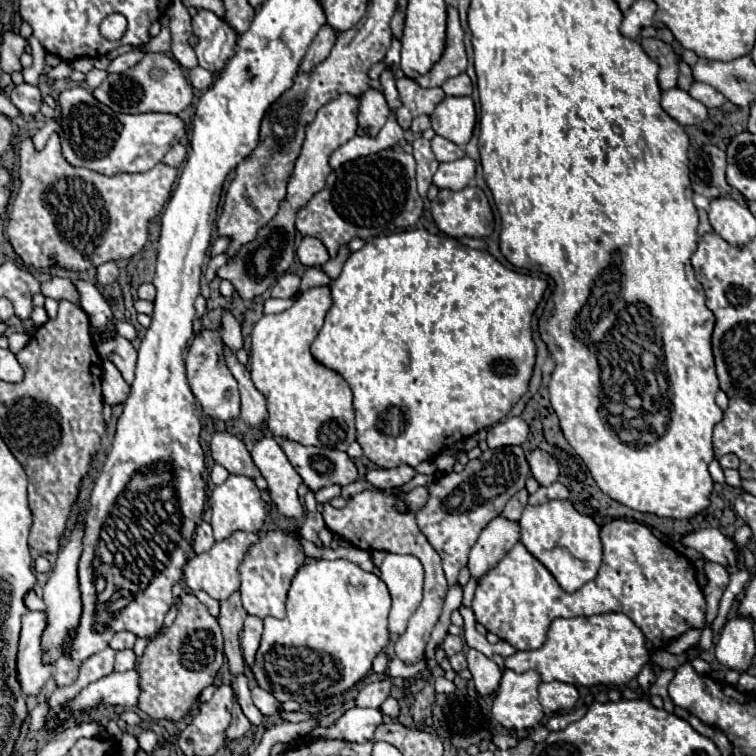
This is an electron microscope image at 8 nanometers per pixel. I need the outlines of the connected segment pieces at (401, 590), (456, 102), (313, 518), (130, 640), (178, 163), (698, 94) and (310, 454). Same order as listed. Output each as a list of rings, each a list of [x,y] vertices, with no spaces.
[[[386,553],[380,567],[380,579],[386,583],[392,597],[388,627],[392,633],[402,635],[406,631],[410,615],[422,601],[424,569],[412,555]]]
[[[446,97],[430,115],[432,129],[456,145],[466,145],[476,123],[472,97]]]
[[[318,511],[308,512],[305,522],[301,526],[300,536],[305,540],[313,542],[316,546],[322,546],[318,531],[323,527],[325,527],[325,523],[322,514]]]
[[[118,631],[112,641],[110,641],[110,647],[120,651],[120,649],[132,649],[134,647],[134,641],[136,641],[136,635],[130,633],[130,631]]]
[[[174,145],[166,155],[164,155],[164,159],[162,159],[162,163],[166,163],[166,165],[170,165],[170,167],[182,167],[182,163],[184,163],[184,159],[186,159],[186,149],[182,147],[182,145]]]
[[[692,83],[692,87],[688,89],[688,93],[690,93],[696,101],[704,103],[706,107],[720,107],[720,105],[726,101],[720,91],[716,91],[714,87],[710,87],[710,85],[706,85],[706,83]]]
[[[280,441],[280,447],[304,485],[314,493],[330,485],[344,487],[358,479],[358,469],[344,451],[292,445],[292,441]]]

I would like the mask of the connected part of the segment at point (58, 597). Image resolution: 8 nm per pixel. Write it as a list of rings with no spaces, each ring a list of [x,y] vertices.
[[[82,523],[70,533],[68,543],[60,549],[56,565],[52,569],[52,575],[48,577],[44,585],[44,603],[46,603],[46,615],[48,615],[48,627],[42,635],[44,645],[44,661],[54,663],[56,657],[62,653],[62,643],[66,641],[66,635],[76,629],[76,621],[80,621],[80,591],[78,591],[78,559],[80,559],[80,533],[84,533]]]

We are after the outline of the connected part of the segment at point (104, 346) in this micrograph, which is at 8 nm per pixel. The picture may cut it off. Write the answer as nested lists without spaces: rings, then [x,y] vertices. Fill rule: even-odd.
[[[104,335],[104,341],[96,345],[98,353],[112,361],[118,371],[122,373],[124,381],[126,383],[132,383],[134,381],[134,367],[136,367],[136,349],[132,347],[130,341],[126,341],[124,337],[116,335],[116,337],[108,337]]]

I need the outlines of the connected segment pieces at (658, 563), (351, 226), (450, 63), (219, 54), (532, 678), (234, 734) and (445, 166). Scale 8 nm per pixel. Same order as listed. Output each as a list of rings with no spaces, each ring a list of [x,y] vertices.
[[[614,519],[602,525],[600,539],[604,545],[600,571],[596,579],[572,595],[560,589],[552,573],[548,575],[524,545],[516,543],[500,565],[488,571],[478,583],[472,603],[476,621],[520,651],[538,649],[546,641],[546,629],[556,617],[588,617],[610,611],[624,613],[644,633],[650,651],[666,649],[674,639],[686,633],[686,629],[702,629],[706,625],[704,593],[696,579],[696,567],[688,557],[664,545],[638,521]]]
[[[384,149],[334,169],[326,179],[326,187],[298,211],[296,229],[302,235],[318,237],[326,245],[330,257],[336,257],[338,249],[354,237],[370,241],[372,237],[412,227],[422,215],[422,197],[416,191],[414,167],[416,161],[412,155]]]
[[[448,7],[448,27],[446,27],[446,49],[440,61],[426,73],[420,75],[416,81],[430,89],[440,87],[448,77],[456,77],[466,71],[466,51],[464,51],[464,31],[460,27],[458,9]]]
[[[198,9],[198,15],[192,17],[192,29],[194,35],[200,37],[200,43],[194,47],[200,67],[208,69],[210,73],[222,71],[228,57],[232,57],[238,35],[228,27],[226,21],[204,9]]]
[[[504,671],[500,681],[500,693],[492,705],[492,715],[502,727],[528,731],[536,729],[542,723],[544,713],[542,705],[538,703],[538,683],[540,675],[536,671]]]
[[[234,697],[234,707],[232,707],[232,723],[230,723],[228,731],[226,731],[228,739],[238,739],[238,737],[242,737],[242,735],[244,735],[250,727],[252,727],[252,725],[250,725],[250,721],[248,721],[248,719],[246,719],[246,715],[242,713],[242,709],[240,709],[240,705],[238,705],[236,697]]]
[[[466,155],[458,161],[450,161],[450,163],[440,163],[438,171],[434,173],[432,183],[438,189],[450,189],[450,191],[460,191],[466,185],[472,183],[474,179],[474,167],[476,163]]]

